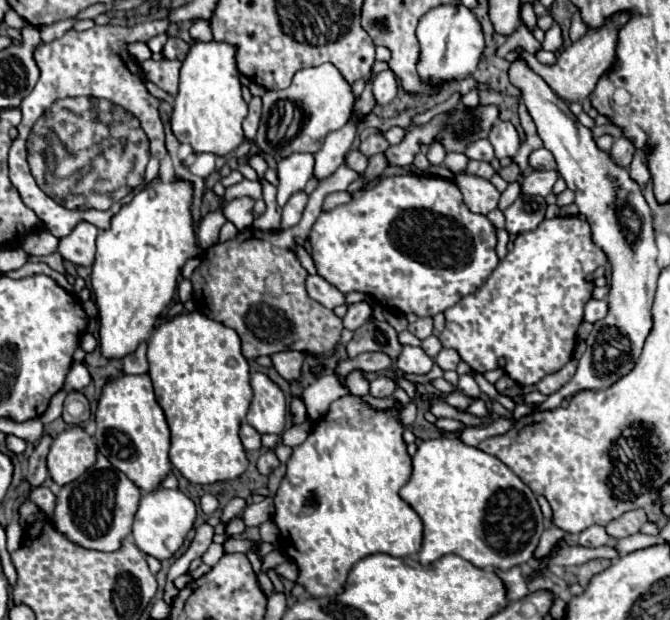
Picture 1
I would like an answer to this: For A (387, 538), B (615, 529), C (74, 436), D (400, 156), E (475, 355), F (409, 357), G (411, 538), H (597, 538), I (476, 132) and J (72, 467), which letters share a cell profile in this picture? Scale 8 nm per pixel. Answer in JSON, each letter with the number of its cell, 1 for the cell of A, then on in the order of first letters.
{"A":1,"B":2,"C":3,"D":4,"E":5,"F":6,"G":1,"H":7,"I":4,"J":3}

